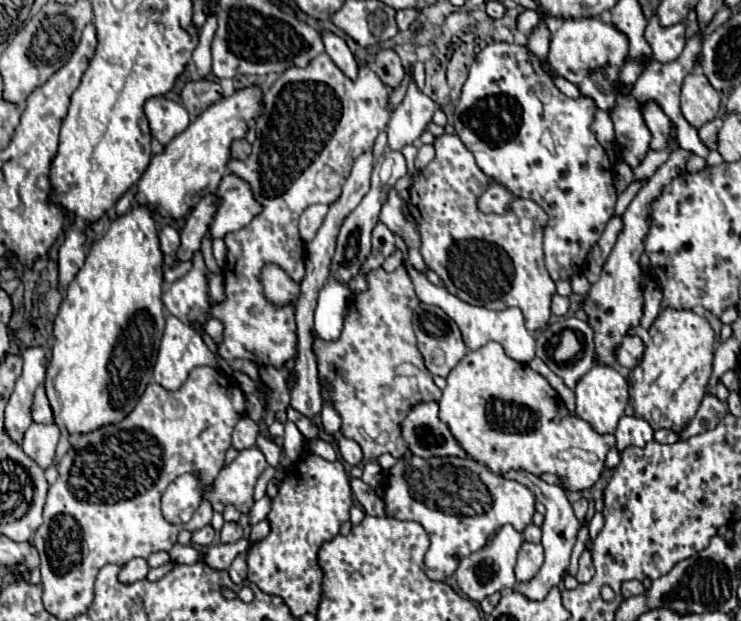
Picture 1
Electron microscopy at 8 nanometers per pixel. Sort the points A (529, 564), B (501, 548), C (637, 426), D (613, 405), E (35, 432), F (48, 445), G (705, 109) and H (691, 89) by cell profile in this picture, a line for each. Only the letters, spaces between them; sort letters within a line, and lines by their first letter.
A
B
C
D
E F
G H

